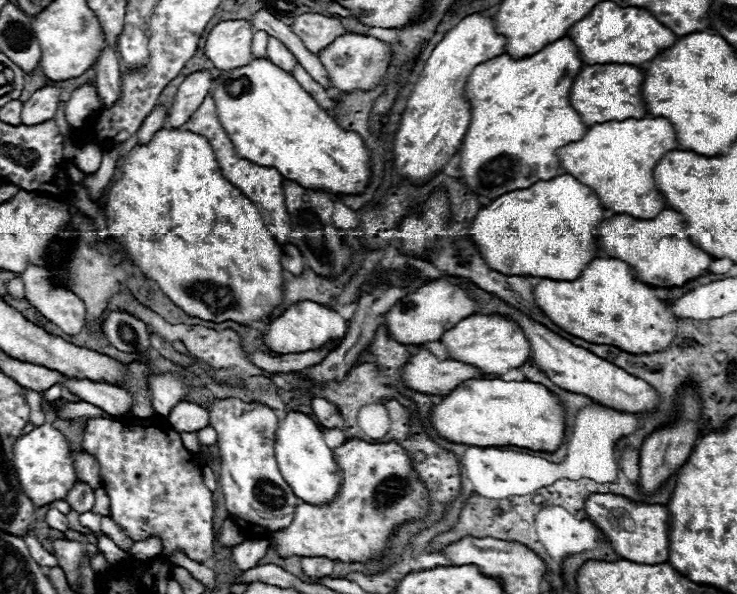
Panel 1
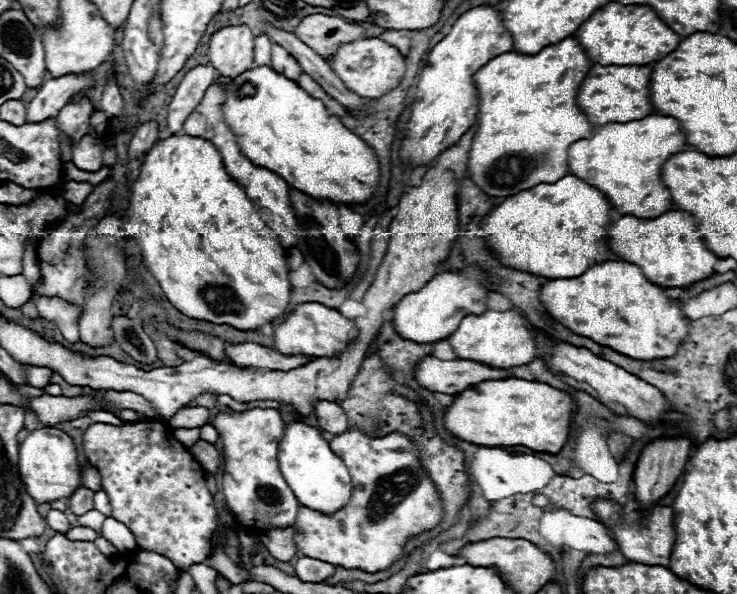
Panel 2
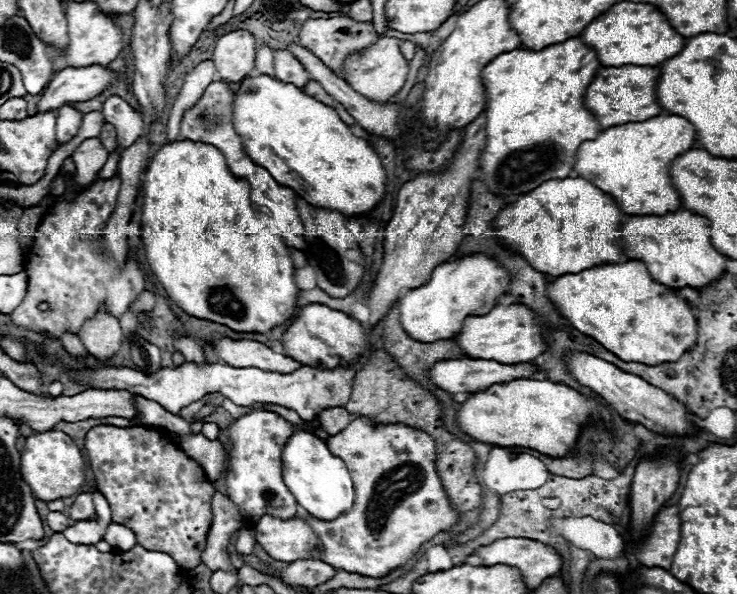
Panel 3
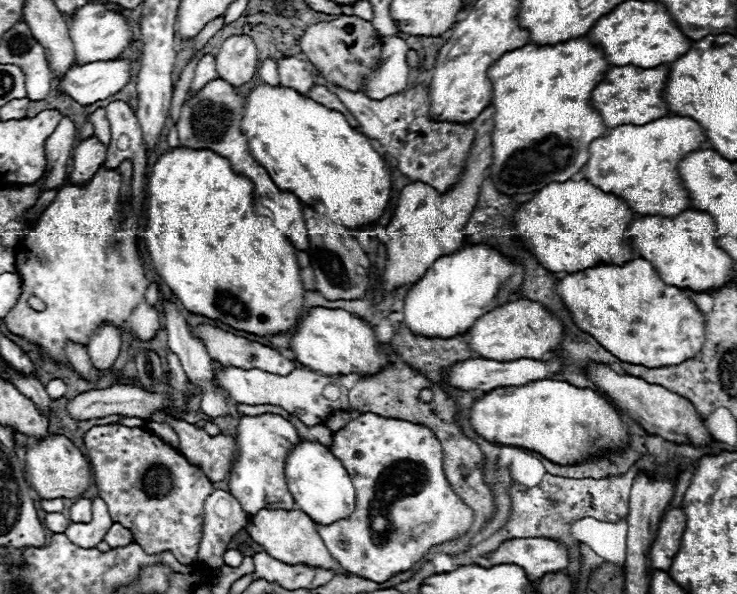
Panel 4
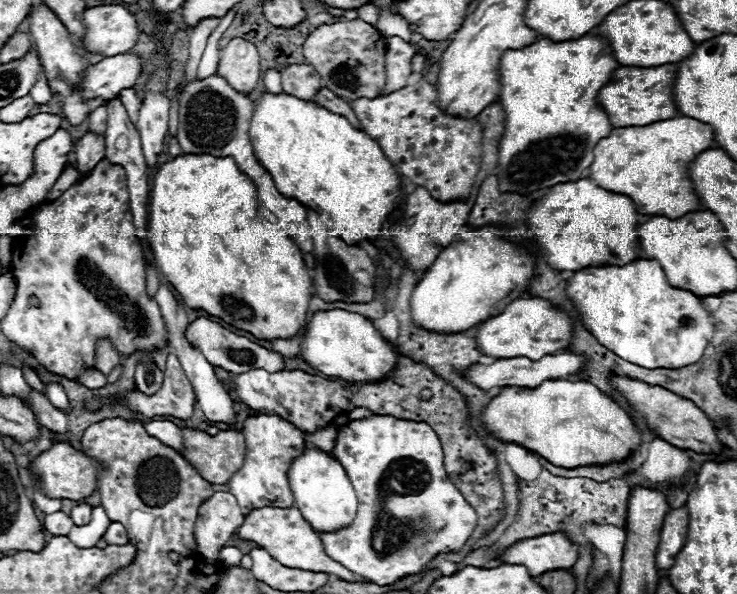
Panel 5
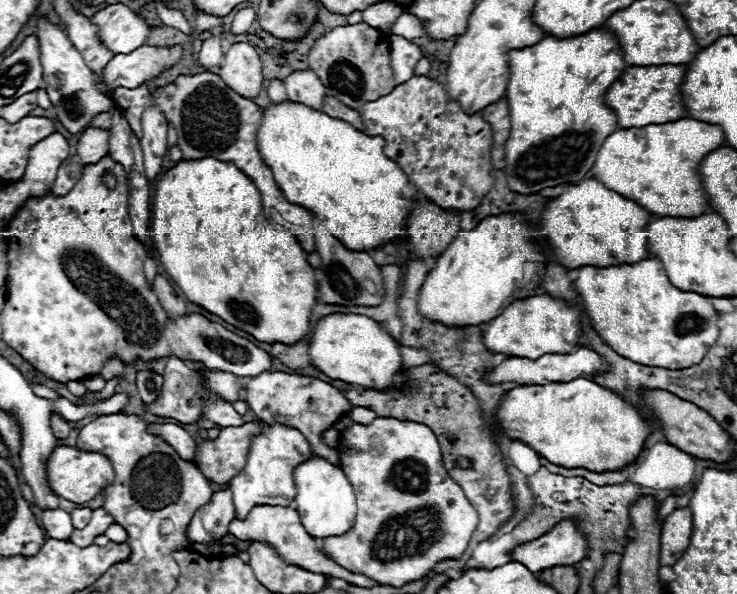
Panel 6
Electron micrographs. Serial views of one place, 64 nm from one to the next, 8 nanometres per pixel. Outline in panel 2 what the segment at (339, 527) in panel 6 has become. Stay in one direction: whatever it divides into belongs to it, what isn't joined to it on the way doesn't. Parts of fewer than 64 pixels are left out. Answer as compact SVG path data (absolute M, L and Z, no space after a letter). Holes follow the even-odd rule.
M292 420L286 426L286 434L278 446L278 464L280 464L286 484L294 492L300 506L306 506L316 512L332 514L350 502L352 482L350 482L348 468L330 450L330 446L322 438L320 430L306 426L300 420Z

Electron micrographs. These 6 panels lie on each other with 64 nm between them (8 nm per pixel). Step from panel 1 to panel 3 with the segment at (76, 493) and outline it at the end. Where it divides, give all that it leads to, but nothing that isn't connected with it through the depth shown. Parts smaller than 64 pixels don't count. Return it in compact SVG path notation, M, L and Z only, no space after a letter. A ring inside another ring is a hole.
M82 492L76 496L74 504L70 506L70 518L72 520L88 520L94 514L94 506L92 506L92 494L90 492Z

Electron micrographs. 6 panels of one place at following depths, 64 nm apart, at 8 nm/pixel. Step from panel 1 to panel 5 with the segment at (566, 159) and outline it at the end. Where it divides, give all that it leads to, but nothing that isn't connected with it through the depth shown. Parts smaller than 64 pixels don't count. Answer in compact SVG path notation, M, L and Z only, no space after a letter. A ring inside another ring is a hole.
M678 116L672 120L654 122L648 126L614 128L594 148L594 162L588 178L604 190L628 196L642 214L680 218L688 212L700 212L702 204L688 176L690 162L712 148L714 132L708 124L694 118Z

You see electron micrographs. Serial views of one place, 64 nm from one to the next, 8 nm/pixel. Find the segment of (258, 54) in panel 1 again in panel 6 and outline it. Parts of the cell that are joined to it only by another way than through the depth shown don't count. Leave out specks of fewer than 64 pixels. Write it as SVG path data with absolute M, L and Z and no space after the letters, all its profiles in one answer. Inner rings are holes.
M272 80L272 82L268 84L268 96L270 96L270 100L272 100L274 104L282 104L282 102L288 100L286 90L284 90L284 86L282 86L280 80Z

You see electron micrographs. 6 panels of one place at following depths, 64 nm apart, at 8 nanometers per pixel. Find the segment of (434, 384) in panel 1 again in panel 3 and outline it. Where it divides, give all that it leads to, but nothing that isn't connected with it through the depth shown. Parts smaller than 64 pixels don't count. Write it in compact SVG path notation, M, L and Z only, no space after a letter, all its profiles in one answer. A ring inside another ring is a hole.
M450 360L438 362L432 370L432 382L446 392L482 392L492 384L508 384L514 380L532 378L538 374L538 366L532 362L498 364L494 360Z

